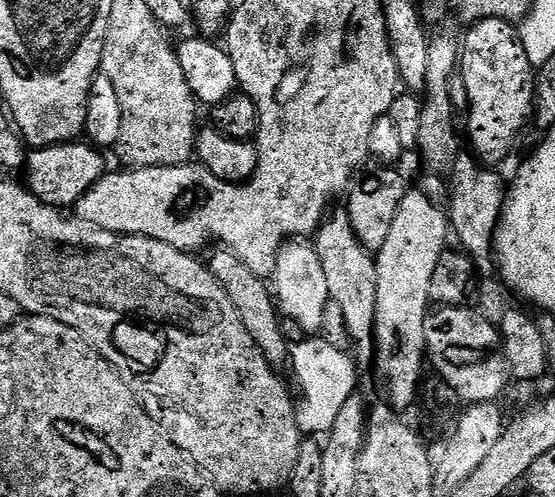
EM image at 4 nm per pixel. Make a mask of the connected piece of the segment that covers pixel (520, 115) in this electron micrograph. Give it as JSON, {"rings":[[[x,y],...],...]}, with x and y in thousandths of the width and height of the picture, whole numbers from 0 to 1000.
{"rings":[[[867,38],[850,48],[845,62],[834,70],[831,87],[831,125],[827,129],[827,153],[841,171],[841,195],[845,211],[845,280],[859,294],[858,310],[876,330],[895,332],[903,328],[924,304],[932,278],[964,231],[964,193],[968,189],[968,153],[957,123],[950,115],[950,99],[942,99],[939,64],[926,48],[912,38]]]}

